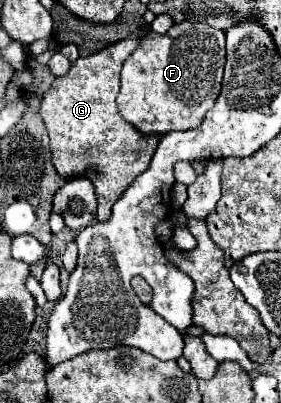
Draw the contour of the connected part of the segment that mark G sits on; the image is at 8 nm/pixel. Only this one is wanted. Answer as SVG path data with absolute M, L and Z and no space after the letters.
M129 36L92 56L78 58L68 74L54 80L40 108L50 136L54 168L62 176L86 176L94 182L98 196L98 222L106 222L110 218L114 202L138 174L148 168L159 142L159 136L155 134L134 130L116 108L122 64L144 36Z

